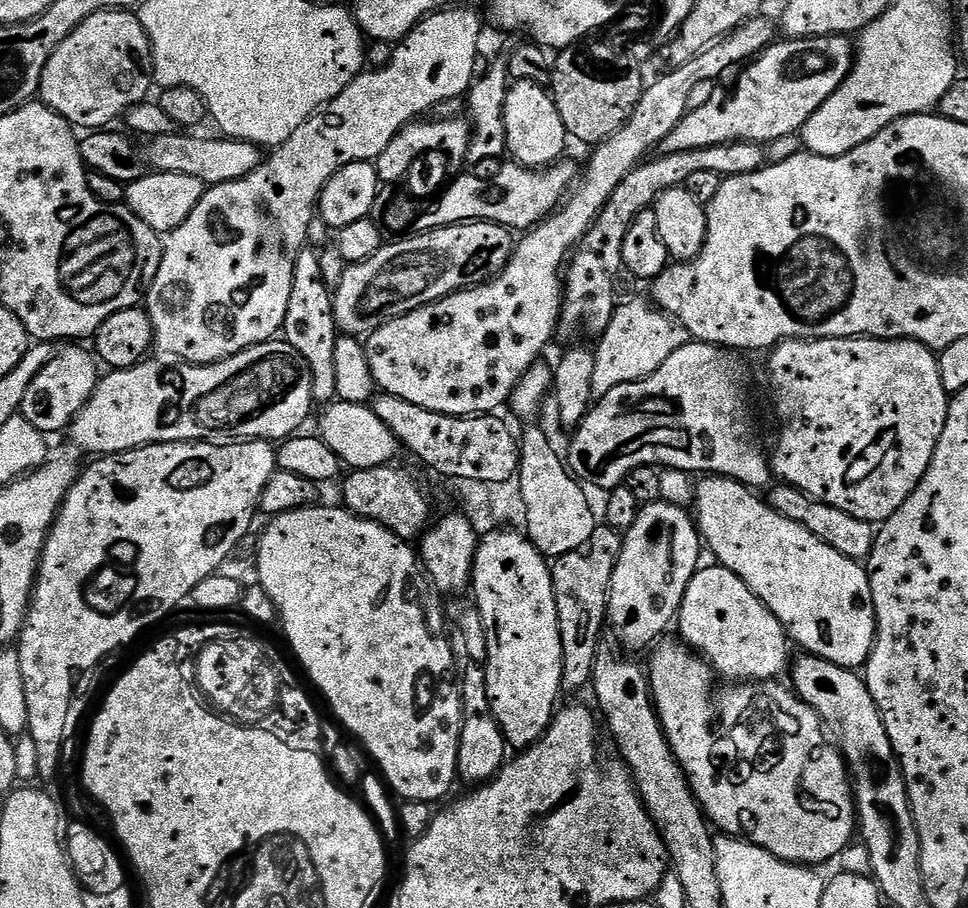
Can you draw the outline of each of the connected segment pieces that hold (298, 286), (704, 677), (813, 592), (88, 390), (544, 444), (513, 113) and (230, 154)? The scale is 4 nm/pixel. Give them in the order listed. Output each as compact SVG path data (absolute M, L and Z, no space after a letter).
M305 250L294 262L294 278L290 286L290 306L286 306L286 318L282 338L308 364L312 375L312 399L317 405L327 406L337 399L334 371L334 346L338 339L336 315L332 305L333 289L322 278L322 266L315 251Z
M679 639L667 640L657 643L651 649L652 657L649 658L648 664L646 663L648 685L652 687L652 702L656 706L656 713L660 715L660 725L664 728L664 736L668 740L668 745L672 747L676 761L688 776L688 784L692 787L692 793L696 795L696 800L703 808L705 816L717 829L720 827L719 831L723 835L735 836L754 846L762 846L762 850L774 854L787 864L821 866L820 864L826 863L827 860L832 860L835 856L839 857L844 849L853 843L858 832L854 785L850 779L848 765L844 762L844 755L840 753L835 743L830 742L820 715L806 701L800 699L791 687L783 688L780 682L740 682L735 686L728 686L716 704L717 677L714 675L712 665Z
M705 475L704 480L695 485L694 488L694 519L696 527L702 537L703 543L717 556L719 567L730 570L738 578L742 578L742 582L746 582L746 586L754 595L757 601L763 604L767 611L771 612L774 619L782 622L784 631L787 632L789 641L793 645L801 644L805 653L820 656L824 660L834 662L843 668L860 670L868 663L868 655L872 653L872 647L876 641L876 611L874 610L874 602L870 594L870 582L868 581L868 573L863 563L846 558L842 554L838 554L838 550L834 550L834 546L830 546L826 542L822 542L822 538L818 538L814 534L810 534L810 530L806 530L806 526L802 526L798 522L790 522L790 518L786 518L782 514L778 514L768 504L767 499L755 496L751 492L748 484L739 484L737 480L730 480L727 476Z
M64 346L57 351L56 356L42 370L38 370L38 378L30 382L23 400L20 402L19 415L30 422L38 431L51 434L69 427L76 416L86 406L88 399L94 394L98 383L96 364L98 360L91 351L84 346Z
M540 426L528 429L519 439L520 464L517 478L526 505L525 533L546 558L556 560L582 546L598 526L586 501L582 484L572 476L563 457L556 454L551 437Z
M534 82L513 83L504 103L504 125L507 155L523 168L543 170L565 155L564 143L569 143L570 137L566 126L562 126L562 114L558 114L558 106L552 101L551 91L545 85Z
M177 130L174 134L153 136L147 141L146 164L149 169L170 174L190 174L190 178L198 178L205 184L225 184L240 180L260 167L262 152L257 145L247 144L241 140L203 140L200 134L185 134Z

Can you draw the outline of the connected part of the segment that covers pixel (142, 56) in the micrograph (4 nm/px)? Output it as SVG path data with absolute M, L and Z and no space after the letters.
M135 11L99 12L90 14L90 18L79 24L54 50L50 62L46 62L38 96L77 129L104 130L111 125L108 124L111 120L119 121L135 104L145 103L151 88L154 88L152 47L139 15Z

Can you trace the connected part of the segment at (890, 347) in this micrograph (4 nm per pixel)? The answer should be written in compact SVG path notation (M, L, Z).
M849 338L847 340L785 340L783 344L777 344L771 349L768 360L768 380L772 383L772 400L776 403L776 416L780 419L780 437L776 440L776 449L770 452L770 468L776 472L776 480L794 486L798 490L805 492L807 496L812 496L816 500L826 502L830 506L834 506L838 510L846 510L846 514L854 514L854 518L862 518L869 520L873 526L879 525L881 522L889 520L896 511L899 510L906 502L906 498L910 498L910 494L922 482L922 478L926 474L926 470L930 466L932 456L936 452L938 446L938 438L942 434L942 430L948 421L948 405L950 403L950 394L942 386L942 374L940 373L940 362L937 353L931 348L927 348L925 344L920 344L916 340L877 340L875 338Z

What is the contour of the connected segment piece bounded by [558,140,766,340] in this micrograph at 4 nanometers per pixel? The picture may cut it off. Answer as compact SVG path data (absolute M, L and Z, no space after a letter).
M736 140L732 144L719 144L689 152L670 152L657 157L657 160L649 159L637 164L633 172L626 174L626 178L601 212L600 219L593 224L575 249L574 259L570 264L572 273L569 276L567 273L566 283L562 288L559 339L572 340L583 332L599 338L609 326L612 313L618 305L614 280L621 275L624 268L622 242L626 242L626 230L630 230L638 214L649 211L666 190L687 185L690 174L699 174L701 170L710 170L710 174L718 174L722 178L745 176L760 171L766 160L766 148L764 144L756 144L752 140Z

